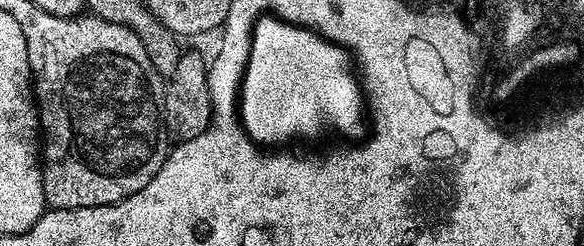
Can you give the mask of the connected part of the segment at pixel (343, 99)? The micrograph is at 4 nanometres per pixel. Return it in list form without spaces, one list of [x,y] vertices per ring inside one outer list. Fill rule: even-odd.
[[[274,17],[255,23],[237,106],[244,131],[260,145],[287,145],[290,139],[311,139],[326,127],[343,135],[355,135],[362,122],[358,116],[359,95],[355,95],[355,83],[347,75],[347,63],[339,55],[339,44]]]

